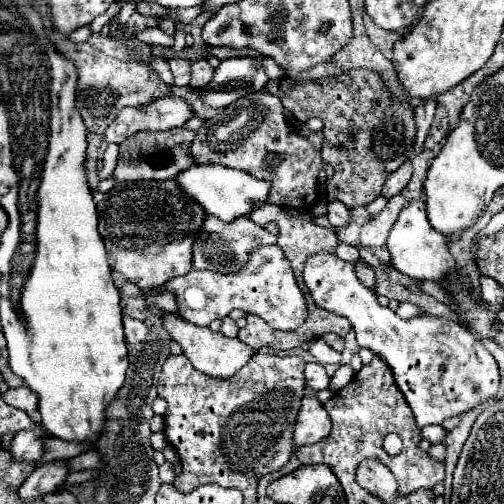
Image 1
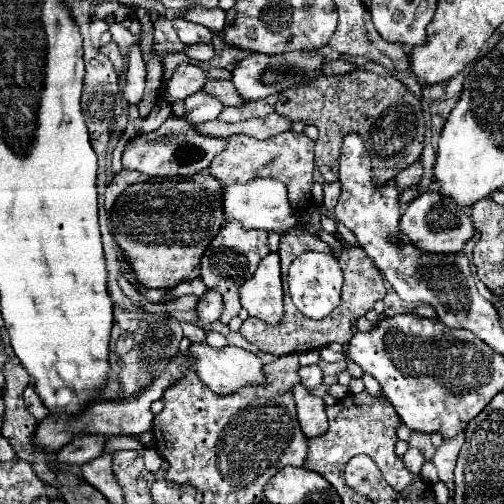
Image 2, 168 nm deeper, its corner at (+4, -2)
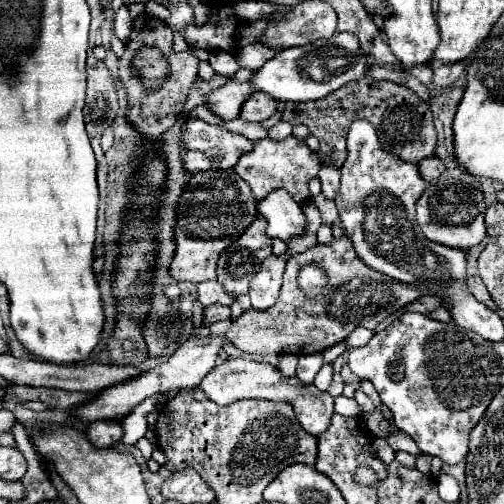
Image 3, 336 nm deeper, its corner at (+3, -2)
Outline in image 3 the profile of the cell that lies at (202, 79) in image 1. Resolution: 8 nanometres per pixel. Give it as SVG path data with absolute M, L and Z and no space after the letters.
M255 93L241 109L241 119L243 121L265 121L269 119L273 113L277 111L277 101L271 99L271 95L263 95L261 93Z

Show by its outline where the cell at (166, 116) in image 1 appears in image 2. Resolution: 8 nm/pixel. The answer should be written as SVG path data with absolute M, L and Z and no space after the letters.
M198 91L198 93L190 95L184 101L184 105L186 105L184 119L190 125L196 125L196 123L202 123L202 121L208 121L208 119L216 119L218 113L224 107L218 99L214 99L212 95L206 95L204 91Z

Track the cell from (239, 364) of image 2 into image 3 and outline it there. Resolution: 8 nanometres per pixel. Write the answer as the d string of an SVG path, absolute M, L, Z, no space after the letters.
M227 359L223 365L217 365L211 369L211 373L201 381L199 385L207 399L219 405L231 405L241 399L269 399L269 401L287 401L301 427L311 433L319 435L329 427L329 421L333 417L333 397L329 393L319 391L313 383L299 383L297 377L283 377L279 369L267 365L267 363L255 363L247 359Z

